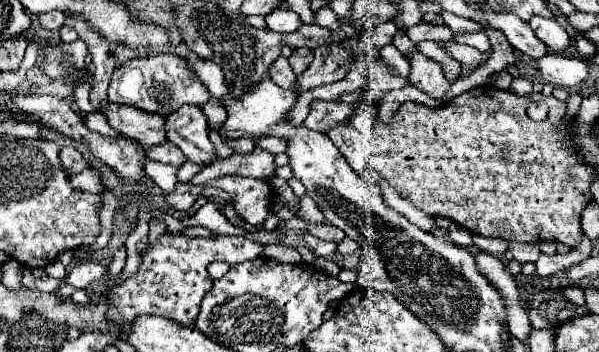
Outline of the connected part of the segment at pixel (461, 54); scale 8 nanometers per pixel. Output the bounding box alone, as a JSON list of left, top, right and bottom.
[441,42,483,68]

